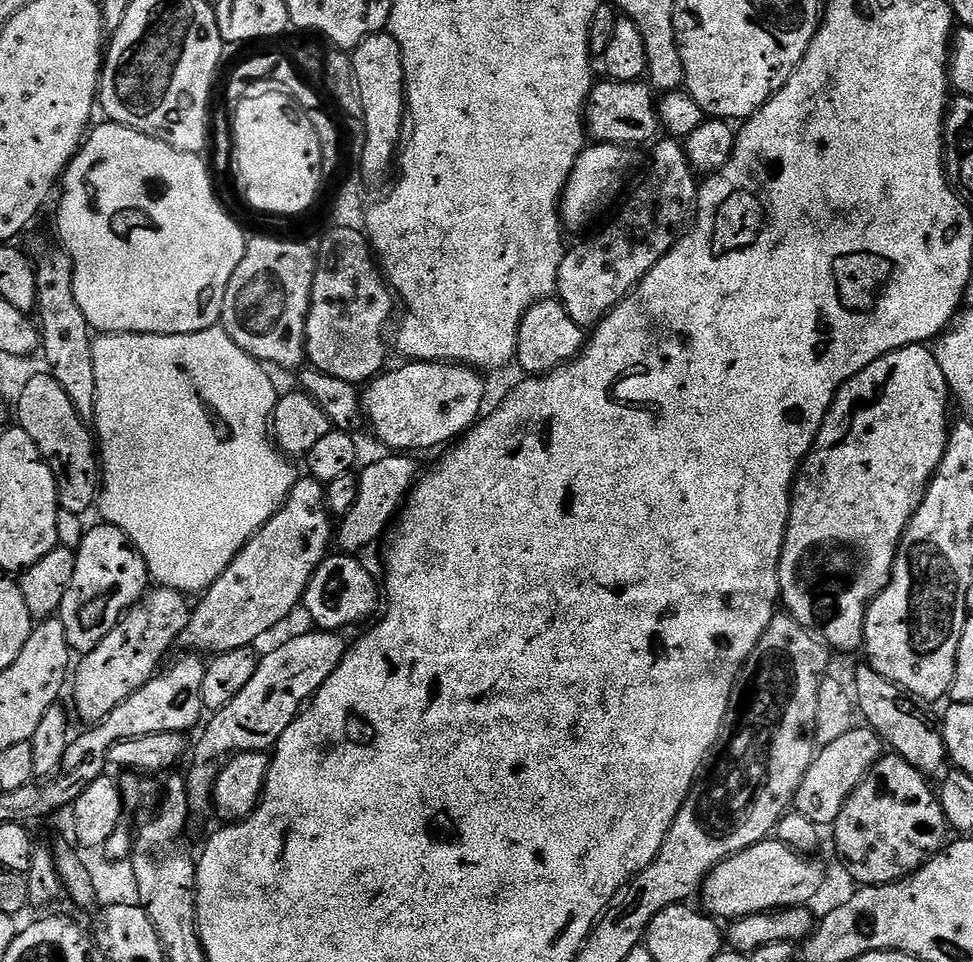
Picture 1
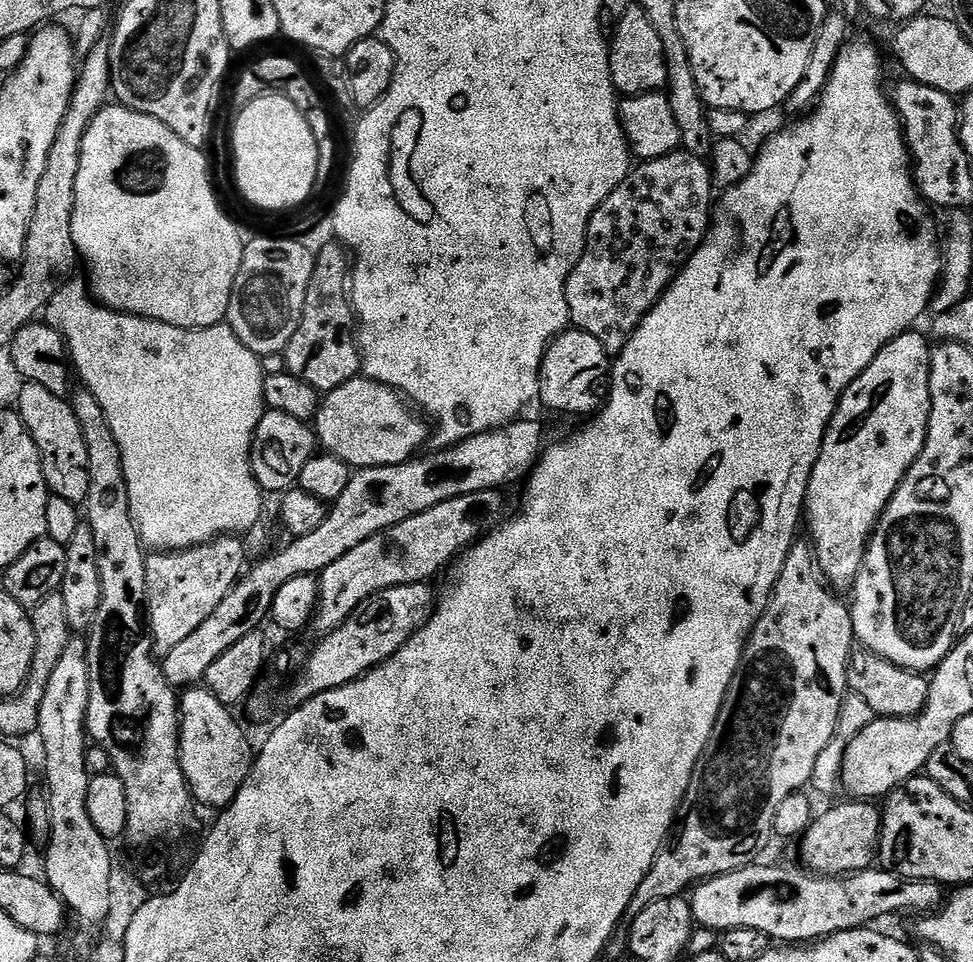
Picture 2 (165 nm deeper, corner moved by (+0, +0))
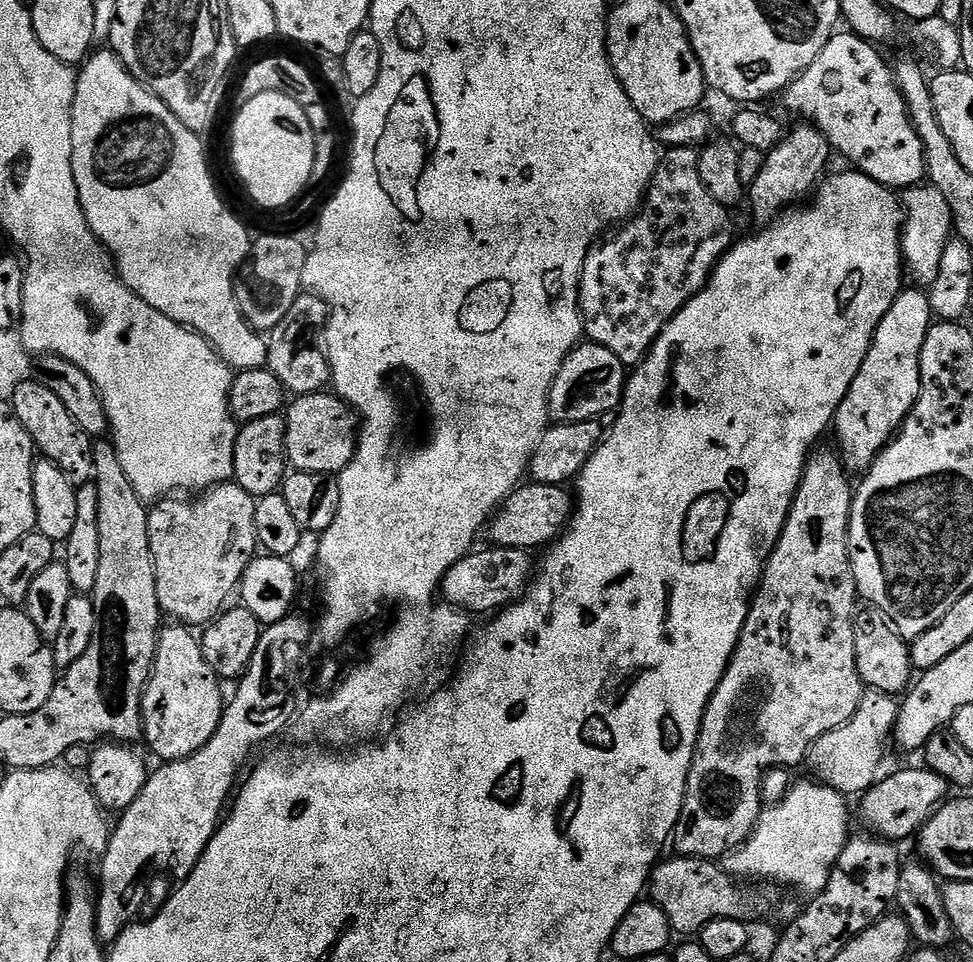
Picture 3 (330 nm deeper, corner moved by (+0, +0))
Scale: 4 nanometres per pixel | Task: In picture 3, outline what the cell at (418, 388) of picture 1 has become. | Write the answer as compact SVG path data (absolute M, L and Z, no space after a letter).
M331 391L298 396L287 405L286 450L288 463L297 472L339 474L354 458L357 439L358 417L355 411Z

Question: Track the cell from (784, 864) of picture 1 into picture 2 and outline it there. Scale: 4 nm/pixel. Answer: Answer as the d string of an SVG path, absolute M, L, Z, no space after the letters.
M845 799L845 804L836 804L829 812L813 819L800 844L803 867L818 876L846 876L873 867L880 846L881 809L875 803Z

